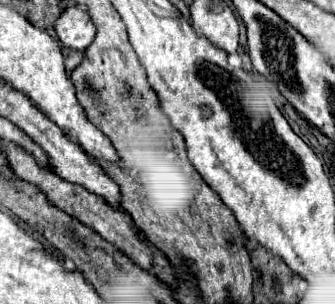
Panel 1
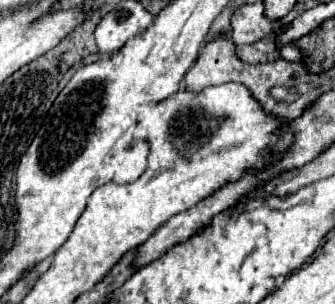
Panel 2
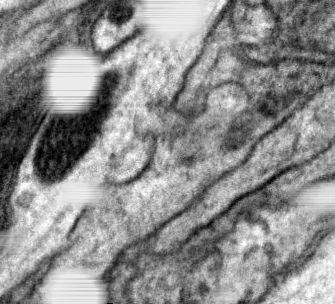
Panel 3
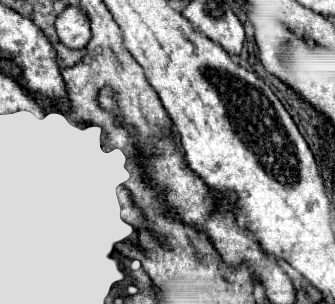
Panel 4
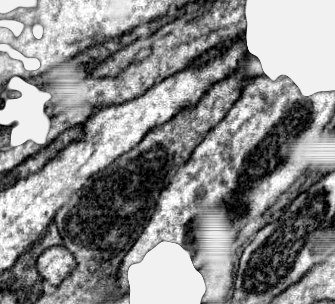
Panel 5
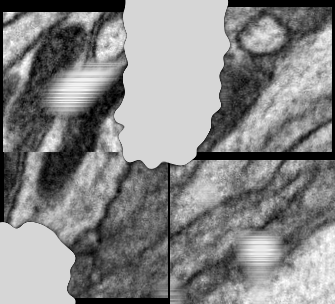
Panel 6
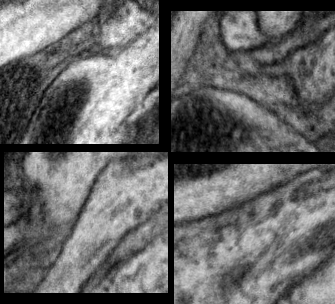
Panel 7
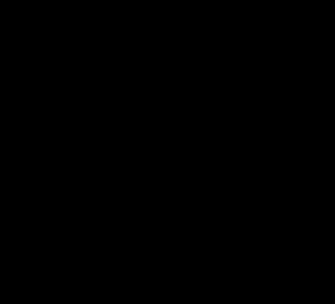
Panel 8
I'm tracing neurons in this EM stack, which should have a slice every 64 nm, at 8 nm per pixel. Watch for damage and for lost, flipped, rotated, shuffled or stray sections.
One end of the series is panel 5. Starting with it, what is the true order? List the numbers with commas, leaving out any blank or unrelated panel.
5, 6, 1, 4, 3, 2, 7

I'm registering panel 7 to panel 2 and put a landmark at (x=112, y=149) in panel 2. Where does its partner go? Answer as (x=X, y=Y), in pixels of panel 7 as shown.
(x=100, y=134)

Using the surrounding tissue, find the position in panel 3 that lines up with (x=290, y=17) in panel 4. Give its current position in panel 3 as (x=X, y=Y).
(x=44, y=17)

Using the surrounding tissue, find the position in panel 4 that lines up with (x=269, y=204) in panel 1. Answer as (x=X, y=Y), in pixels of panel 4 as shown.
(x=265, y=208)

